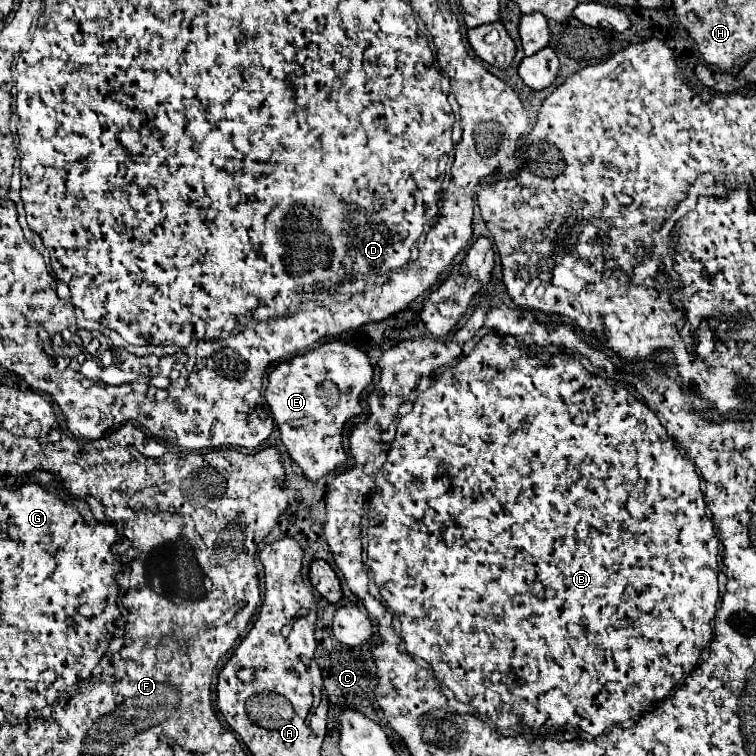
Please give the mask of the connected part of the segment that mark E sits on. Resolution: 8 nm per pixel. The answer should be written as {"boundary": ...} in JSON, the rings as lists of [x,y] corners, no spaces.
{"boundary":[[[339,341],[323,343],[305,355],[279,363],[271,371],[265,399],[279,425],[283,445],[309,481],[317,481],[347,463],[343,431],[351,419],[363,417],[361,393],[371,381],[369,357],[361,349]]]}

